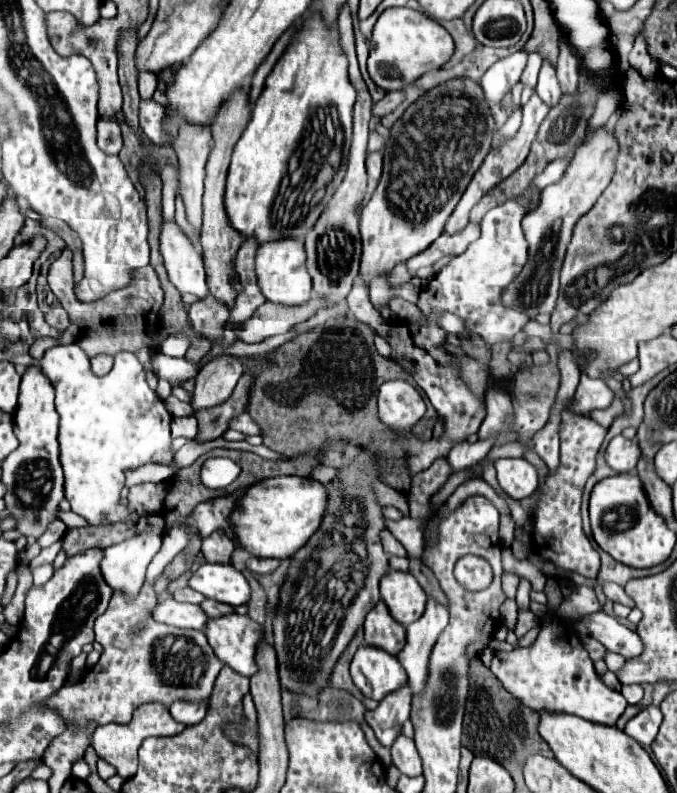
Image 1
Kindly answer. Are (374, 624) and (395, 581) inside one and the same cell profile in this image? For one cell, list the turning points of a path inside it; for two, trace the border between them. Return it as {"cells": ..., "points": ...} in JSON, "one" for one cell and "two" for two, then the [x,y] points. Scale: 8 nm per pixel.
{"cells":"two","points":[[381,599],[383,599],[383,601],[386,603],[386,606],[388,606],[390,614],[400,624],[402,624],[402,626],[405,627]]}

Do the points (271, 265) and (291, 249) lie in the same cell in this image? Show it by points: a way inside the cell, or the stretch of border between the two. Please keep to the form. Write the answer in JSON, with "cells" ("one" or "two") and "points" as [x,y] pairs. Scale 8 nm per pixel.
{"cells":"one","points":[[289,262]]}

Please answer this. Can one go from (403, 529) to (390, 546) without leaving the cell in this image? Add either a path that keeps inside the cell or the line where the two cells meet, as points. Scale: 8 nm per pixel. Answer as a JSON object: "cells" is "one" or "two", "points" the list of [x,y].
{"cells":"two","points":[[385,527],[388,530],[390,530],[390,532],[402,543],[402,546],[404,546],[405,551],[408,554]]}

